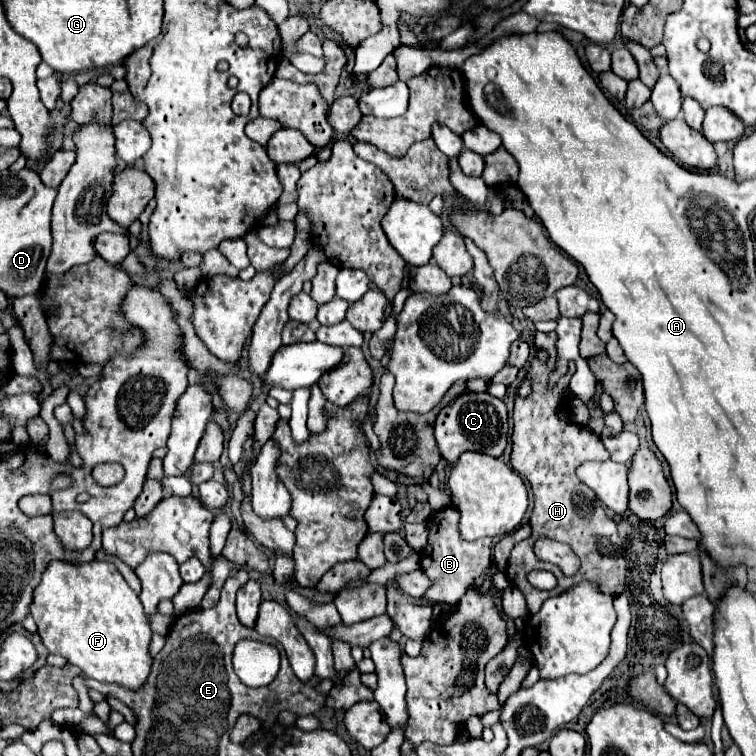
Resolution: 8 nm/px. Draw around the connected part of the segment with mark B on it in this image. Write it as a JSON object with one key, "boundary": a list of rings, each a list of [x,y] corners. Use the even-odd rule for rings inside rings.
{"boundary":[[[452,506],[443,509],[443,514],[450,514],[449,524],[428,525],[428,545],[420,553],[422,571],[434,581],[434,585],[426,591],[426,599],[434,603],[458,603],[460,597],[468,591],[468,587],[486,571],[492,557],[492,539],[480,541],[464,541],[458,529],[459,512]]]}

